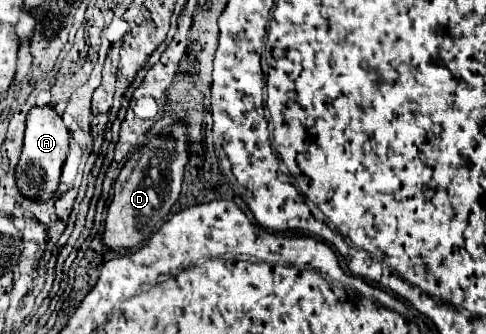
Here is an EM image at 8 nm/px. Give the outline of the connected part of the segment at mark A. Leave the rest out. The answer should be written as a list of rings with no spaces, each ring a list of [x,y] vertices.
[[[34,106],[26,118],[26,136],[20,162],[16,166],[16,182],[24,196],[34,200],[50,200],[60,184],[60,170],[68,154],[70,132],[52,106]]]

